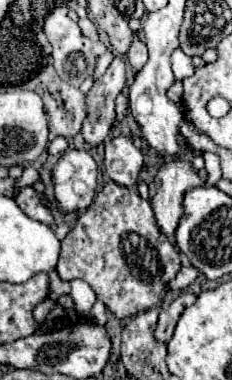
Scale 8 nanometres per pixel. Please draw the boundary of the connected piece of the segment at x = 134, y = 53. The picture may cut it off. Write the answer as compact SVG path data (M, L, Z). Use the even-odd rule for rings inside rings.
M134 37L132 47L128 51L128 63L132 67L132 71L140 71L140 67L144 67L144 63L148 61L148 49L144 47L144 43L140 41L140 37Z

